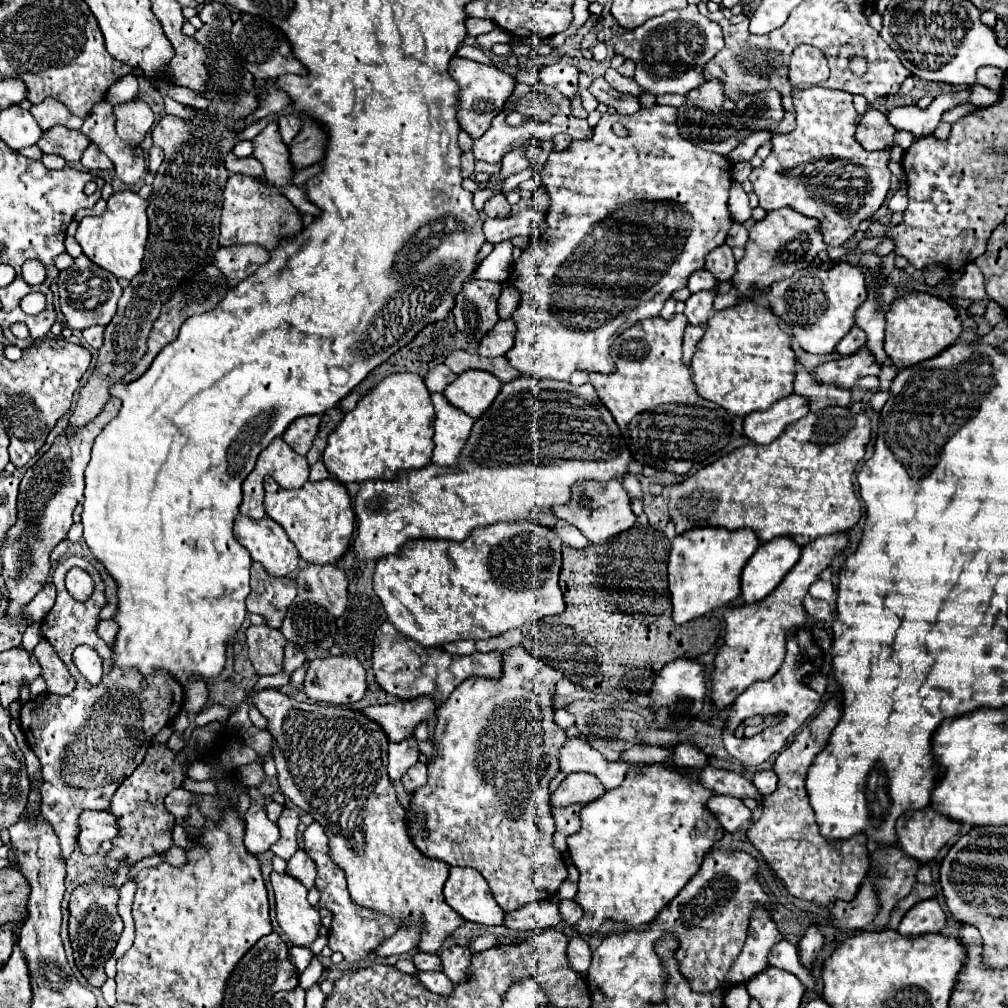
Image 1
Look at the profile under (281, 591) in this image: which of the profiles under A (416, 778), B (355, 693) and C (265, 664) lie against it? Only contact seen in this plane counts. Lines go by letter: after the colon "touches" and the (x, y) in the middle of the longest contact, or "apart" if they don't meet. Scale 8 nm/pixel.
A: apart
B: apart
C: touches (271, 627)

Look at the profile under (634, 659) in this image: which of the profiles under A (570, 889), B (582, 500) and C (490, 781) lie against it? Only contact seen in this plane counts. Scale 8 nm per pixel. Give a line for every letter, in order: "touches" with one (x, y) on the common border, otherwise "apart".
A: apart
B: touches (613, 536)
C: touches (542, 661)

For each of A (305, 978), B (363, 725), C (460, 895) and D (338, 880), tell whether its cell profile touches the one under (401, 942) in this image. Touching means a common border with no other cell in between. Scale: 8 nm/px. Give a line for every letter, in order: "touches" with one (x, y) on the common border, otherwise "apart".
A: apart
B: touches (419, 931)
C: apart
D: touches (383, 941)

